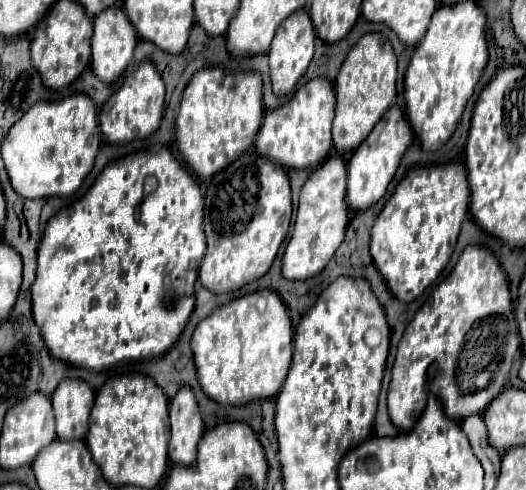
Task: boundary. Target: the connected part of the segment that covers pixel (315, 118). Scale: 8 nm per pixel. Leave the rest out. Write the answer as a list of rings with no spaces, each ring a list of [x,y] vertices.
[[[311,79],[305,83],[295,97],[283,107],[265,113],[263,125],[257,133],[257,153],[271,163],[285,169],[315,169],[319,167],[333,145],[331,123],[335,117],[335,91],[327,79]]]

